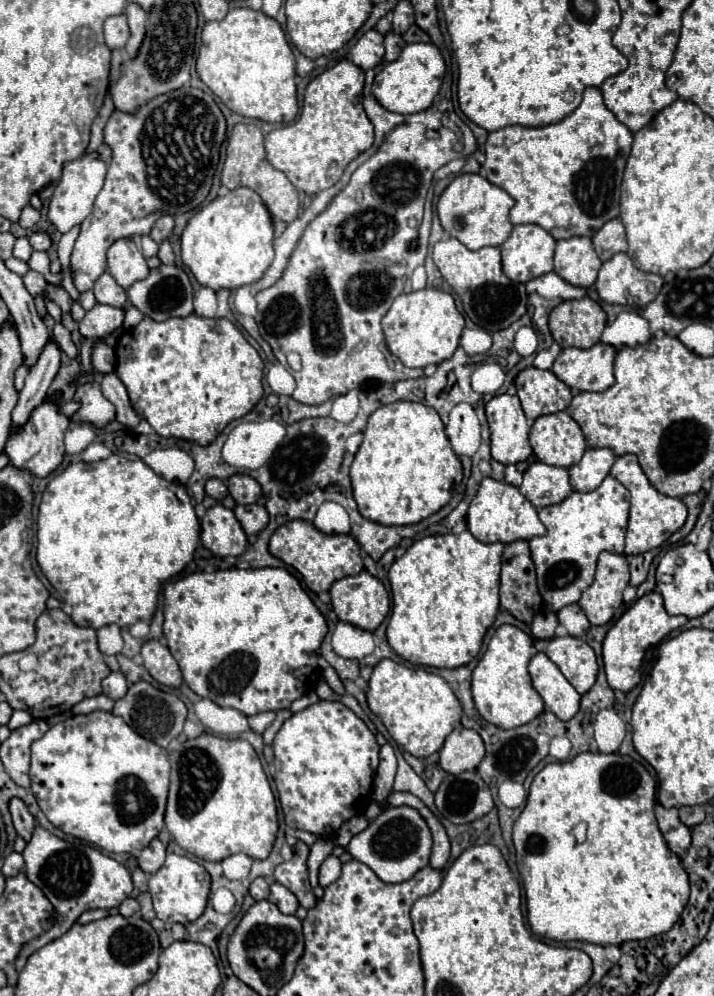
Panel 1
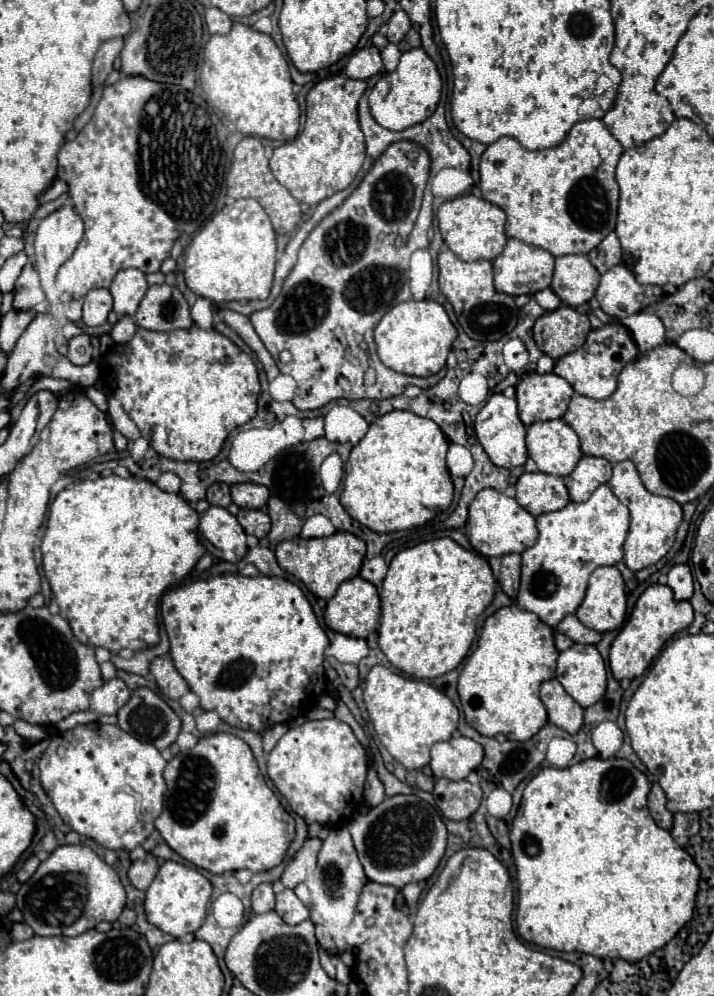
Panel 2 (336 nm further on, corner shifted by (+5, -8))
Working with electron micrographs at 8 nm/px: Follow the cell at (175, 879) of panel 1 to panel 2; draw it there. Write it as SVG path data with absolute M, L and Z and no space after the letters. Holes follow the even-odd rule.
M166 861L160 867L160 871L154 877L148 891L145 892L145 914L154 927L180 939L188 933L194 933L204 923L206 913L208 913L210 895L212 895L212 885L200 871L196 871L188 865L176 863L176 861Z

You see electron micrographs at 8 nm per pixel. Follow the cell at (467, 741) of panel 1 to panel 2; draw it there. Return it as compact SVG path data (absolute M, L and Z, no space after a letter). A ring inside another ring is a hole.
M454 735L450 741L436 743L430 751L432 773L434 777L446 779L466 779L470 771L474 771L484 757L484 749L474 739L464 735Z

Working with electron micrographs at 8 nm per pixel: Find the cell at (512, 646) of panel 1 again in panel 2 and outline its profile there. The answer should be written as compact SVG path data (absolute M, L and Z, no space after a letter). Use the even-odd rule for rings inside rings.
M516 605L502 607L484 621L476 651L472 651L464 663L464 669L458 677L458 695L464 709L466 723L474 727L480 735L496 737L504 735L508 741L528 741L534 737L546 723L546 707L542 705L538 691L540 685L556 675L558 649L554 645L554 629L538 619L536 613L522 611Z

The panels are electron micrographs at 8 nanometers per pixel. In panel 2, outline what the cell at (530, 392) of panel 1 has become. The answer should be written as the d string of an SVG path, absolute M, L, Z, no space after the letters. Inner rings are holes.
M530 373L516 387L518 413L524 425L562 419L574 395L572 385L556 373Z

